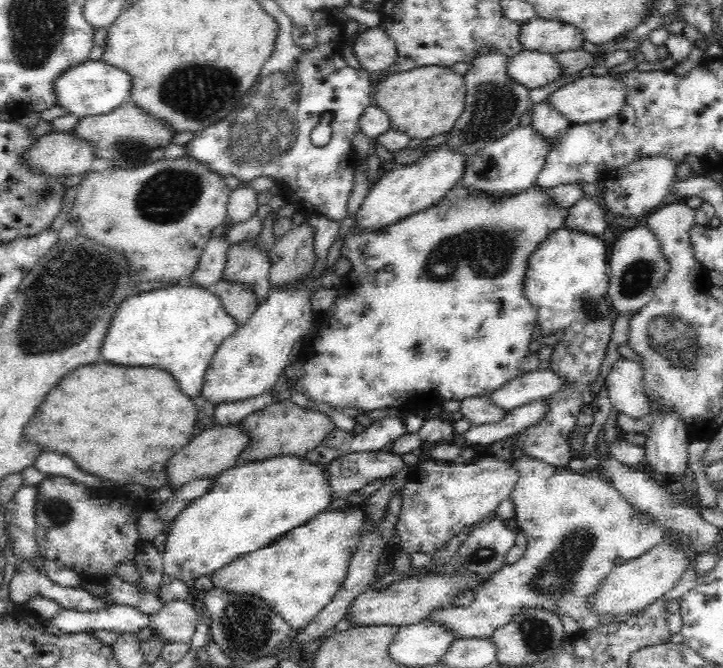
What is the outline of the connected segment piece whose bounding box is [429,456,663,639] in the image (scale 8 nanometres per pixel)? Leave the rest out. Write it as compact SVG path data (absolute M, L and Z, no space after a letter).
M520 456L512 460L514 469L518 469L518 479L514 483L509 498L513 502L517 526L527 536L527 548L522 558L514 564L505 563L495 573L489 574L485 582L475 589L475 600L467 608L451 603L449 606L436 608L429 618L438 624L445 624L453 636L462 638L491 638L493 632L506 626L514 616L527 611L550 610L557 614L568 614L578 622L580 631L588 631L599 624L598 612L590 605L602 580L610 571L626 560L634 560L654 548L662 540L663 530L653 522L649 513L637 512L618 489L603 477L575 474Z

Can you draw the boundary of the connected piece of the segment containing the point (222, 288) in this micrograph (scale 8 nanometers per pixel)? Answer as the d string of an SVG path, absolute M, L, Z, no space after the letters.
M221 279L212 286L211 291L220 297L222 306L234 318L238 327L246 324L250 320L250 314L254 314L259 306L257 296L248 284Z

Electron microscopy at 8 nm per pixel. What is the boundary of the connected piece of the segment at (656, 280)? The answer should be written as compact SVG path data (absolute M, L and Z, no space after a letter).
M647 224L622 232L614 248L610 250L608 263L610 267L609 299L613 301L613 307L619 314L636 312L646 306L670 270L669 262L661 251L660 240L654 236Z

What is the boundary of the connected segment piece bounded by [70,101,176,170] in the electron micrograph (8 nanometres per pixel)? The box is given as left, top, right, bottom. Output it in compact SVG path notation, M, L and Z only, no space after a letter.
M131 101L124 102L108 114L83 117L70 132L93 145L95 158L112 160L115 167L126 170L152 164L161 156L164 157L164 150L172 143L175 133L170 125L166 125L166 121L158 121L158 118L150 116Z

